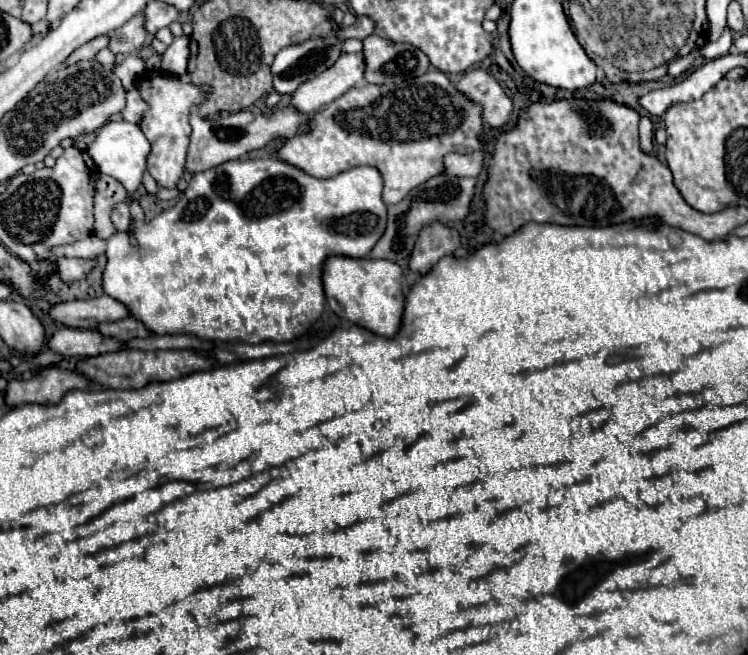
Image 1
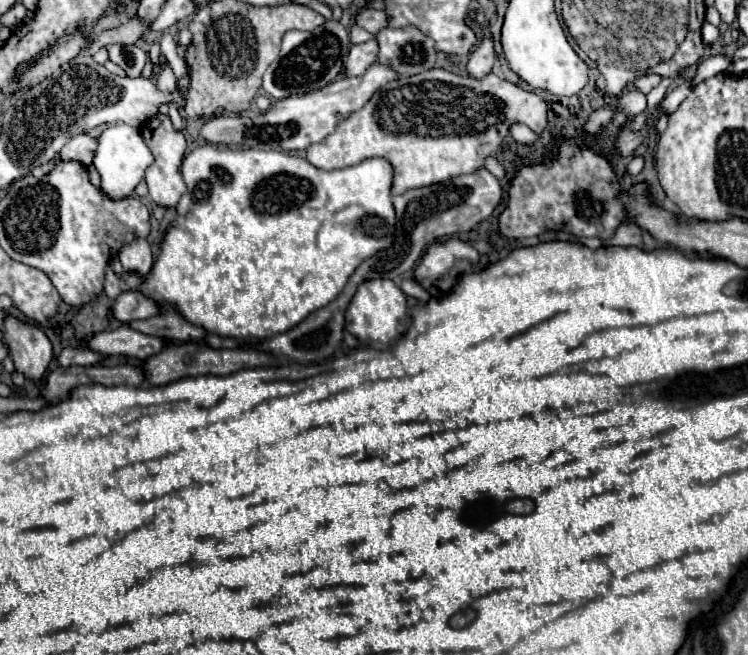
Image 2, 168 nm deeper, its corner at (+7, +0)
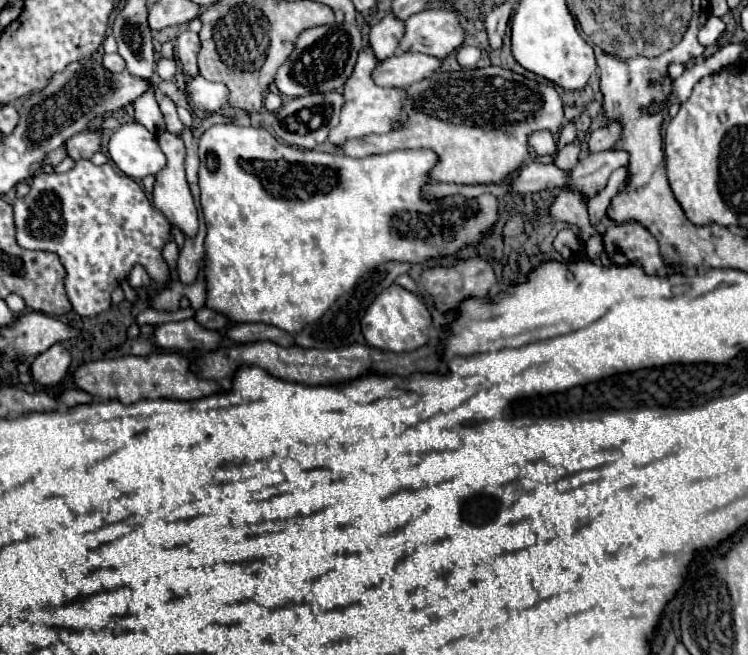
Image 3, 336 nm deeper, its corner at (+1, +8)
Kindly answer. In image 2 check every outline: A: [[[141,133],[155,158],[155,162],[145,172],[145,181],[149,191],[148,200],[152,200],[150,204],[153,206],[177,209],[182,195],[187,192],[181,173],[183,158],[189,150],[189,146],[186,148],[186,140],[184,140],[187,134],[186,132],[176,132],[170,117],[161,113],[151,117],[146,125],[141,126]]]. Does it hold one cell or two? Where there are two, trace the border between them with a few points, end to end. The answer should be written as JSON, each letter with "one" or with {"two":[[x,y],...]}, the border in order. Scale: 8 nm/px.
{"A":"one"}

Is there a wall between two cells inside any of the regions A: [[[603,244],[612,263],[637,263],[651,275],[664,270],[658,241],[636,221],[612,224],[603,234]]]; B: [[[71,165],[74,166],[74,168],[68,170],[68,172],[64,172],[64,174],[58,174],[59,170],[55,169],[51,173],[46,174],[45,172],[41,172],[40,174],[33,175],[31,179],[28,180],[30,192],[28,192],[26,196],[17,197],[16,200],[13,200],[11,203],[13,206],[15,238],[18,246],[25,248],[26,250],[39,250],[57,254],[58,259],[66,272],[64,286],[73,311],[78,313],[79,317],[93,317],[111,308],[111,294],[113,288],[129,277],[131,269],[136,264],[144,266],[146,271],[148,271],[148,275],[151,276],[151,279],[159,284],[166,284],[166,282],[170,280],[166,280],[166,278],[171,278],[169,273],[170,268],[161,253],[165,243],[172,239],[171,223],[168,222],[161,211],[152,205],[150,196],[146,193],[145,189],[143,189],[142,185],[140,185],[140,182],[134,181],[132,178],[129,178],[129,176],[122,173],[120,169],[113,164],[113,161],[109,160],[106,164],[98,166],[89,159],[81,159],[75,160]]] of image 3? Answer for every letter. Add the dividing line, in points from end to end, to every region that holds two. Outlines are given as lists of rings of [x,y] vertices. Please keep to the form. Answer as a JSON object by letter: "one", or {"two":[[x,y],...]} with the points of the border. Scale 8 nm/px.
{"A":"one","B":"one"}

